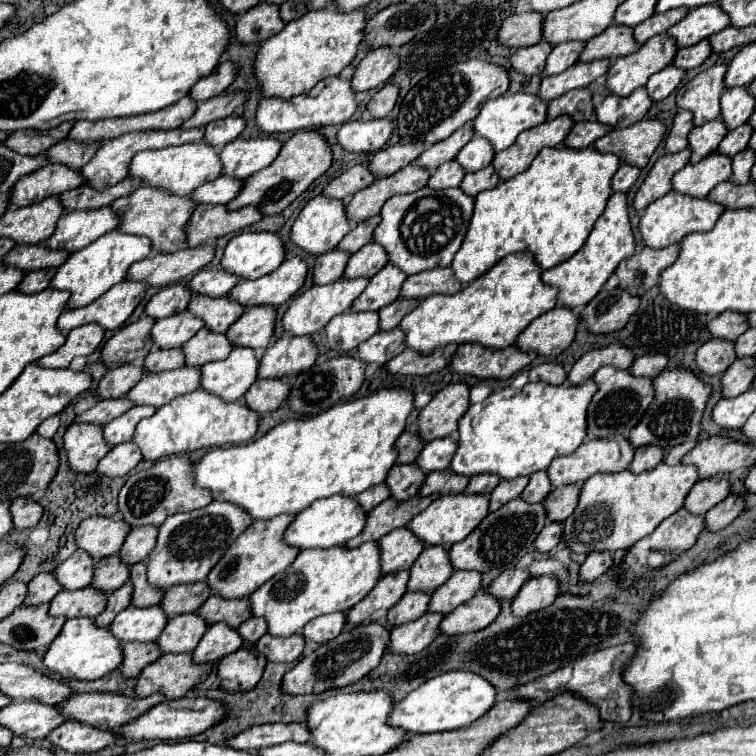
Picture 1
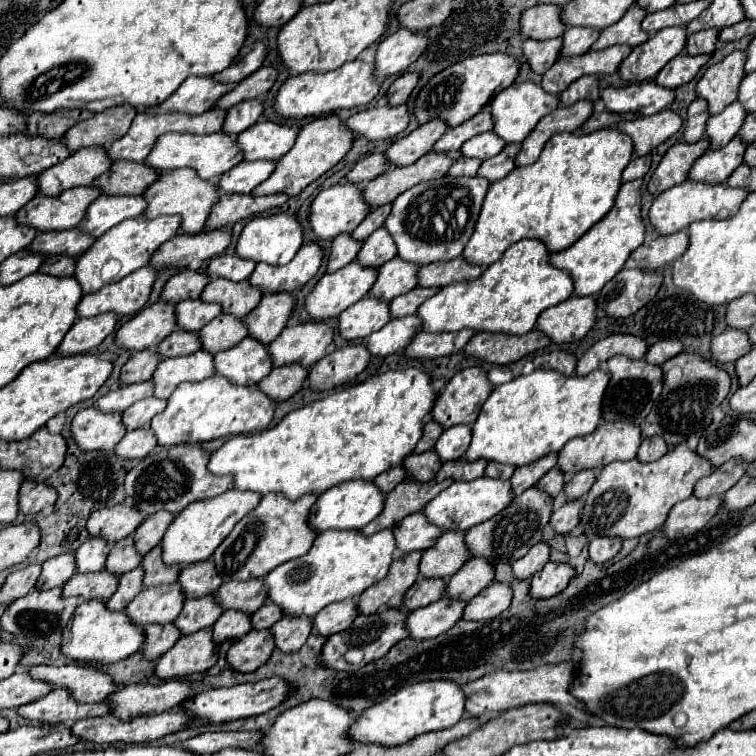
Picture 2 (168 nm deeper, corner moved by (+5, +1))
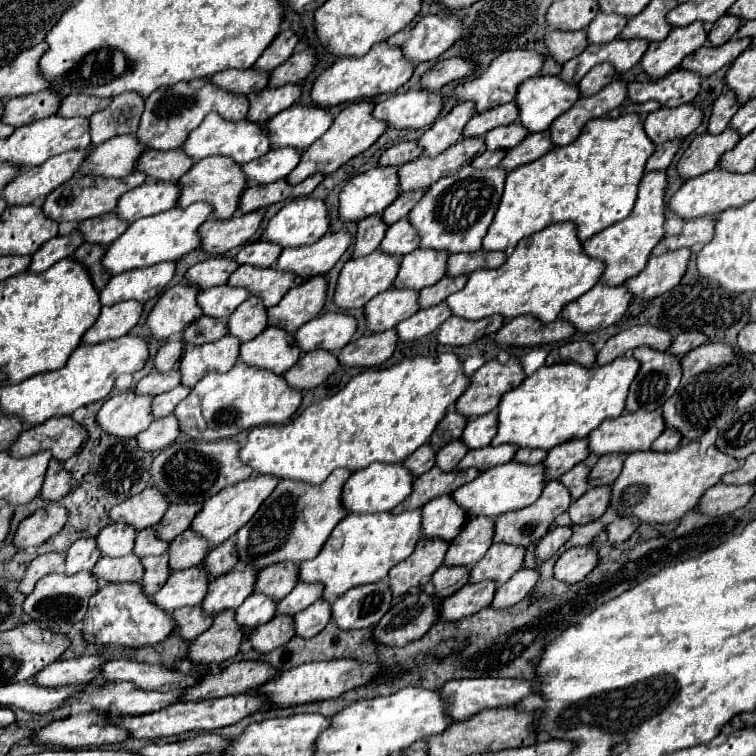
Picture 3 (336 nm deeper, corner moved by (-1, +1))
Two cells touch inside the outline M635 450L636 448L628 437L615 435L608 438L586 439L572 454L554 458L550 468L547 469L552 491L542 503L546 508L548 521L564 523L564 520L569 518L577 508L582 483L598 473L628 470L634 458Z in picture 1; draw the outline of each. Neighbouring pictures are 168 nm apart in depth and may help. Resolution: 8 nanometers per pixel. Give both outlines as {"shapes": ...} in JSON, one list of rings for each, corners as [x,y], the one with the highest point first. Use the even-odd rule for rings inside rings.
{"shapes":[[[[615,435],[608,438],[586,439],[577,450],[566,456],[558,456],[552,460],[547,469],[552,489],[567,484],[585,483],[588,478],[603,472],[620,472],[628,470],[634,458],[636,448],[628,437]]],[[[582,483],[567,484],[552,489],[542,503],[547,511],[548,521],[564,523],[564,520],[569,518],[577,508],[581,489]]]]}

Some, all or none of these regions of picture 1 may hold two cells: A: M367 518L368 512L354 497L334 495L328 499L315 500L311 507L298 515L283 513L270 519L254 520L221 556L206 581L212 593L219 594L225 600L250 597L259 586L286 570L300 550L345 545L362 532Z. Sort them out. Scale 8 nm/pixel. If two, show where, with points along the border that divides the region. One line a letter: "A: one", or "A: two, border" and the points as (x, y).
A: two, border (296, 515), (286, 527), (283, 538), (300, 549)

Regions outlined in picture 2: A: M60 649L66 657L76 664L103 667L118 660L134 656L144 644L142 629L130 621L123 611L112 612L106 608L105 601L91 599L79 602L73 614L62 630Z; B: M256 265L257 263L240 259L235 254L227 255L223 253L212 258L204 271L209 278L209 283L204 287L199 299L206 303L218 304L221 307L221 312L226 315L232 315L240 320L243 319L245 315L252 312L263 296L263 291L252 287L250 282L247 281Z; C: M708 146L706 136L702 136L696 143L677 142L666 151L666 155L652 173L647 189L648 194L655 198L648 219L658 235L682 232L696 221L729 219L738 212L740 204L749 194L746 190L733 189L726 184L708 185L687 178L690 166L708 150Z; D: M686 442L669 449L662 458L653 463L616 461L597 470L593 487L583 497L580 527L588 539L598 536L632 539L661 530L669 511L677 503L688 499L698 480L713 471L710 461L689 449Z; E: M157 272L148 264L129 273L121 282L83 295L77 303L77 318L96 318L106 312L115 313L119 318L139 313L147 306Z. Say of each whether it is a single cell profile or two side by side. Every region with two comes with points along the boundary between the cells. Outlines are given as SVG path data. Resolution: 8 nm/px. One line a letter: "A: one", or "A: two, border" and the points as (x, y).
A: one
B: two, border (209, 280), (216, 277), (227, 278), (232, 281), (246, 280)
C: two, border (687, 178), (670, 186), (654, 196)
D: one
E: one

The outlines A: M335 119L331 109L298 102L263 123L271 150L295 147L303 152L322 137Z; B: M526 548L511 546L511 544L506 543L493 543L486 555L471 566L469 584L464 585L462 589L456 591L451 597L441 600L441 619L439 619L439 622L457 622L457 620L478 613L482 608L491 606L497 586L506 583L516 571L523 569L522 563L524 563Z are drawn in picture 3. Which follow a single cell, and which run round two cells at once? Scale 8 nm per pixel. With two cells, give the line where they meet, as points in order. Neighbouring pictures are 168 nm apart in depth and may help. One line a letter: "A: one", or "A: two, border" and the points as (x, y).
A: one
B: two, border (469, 584), (488, 579), (497, 585)

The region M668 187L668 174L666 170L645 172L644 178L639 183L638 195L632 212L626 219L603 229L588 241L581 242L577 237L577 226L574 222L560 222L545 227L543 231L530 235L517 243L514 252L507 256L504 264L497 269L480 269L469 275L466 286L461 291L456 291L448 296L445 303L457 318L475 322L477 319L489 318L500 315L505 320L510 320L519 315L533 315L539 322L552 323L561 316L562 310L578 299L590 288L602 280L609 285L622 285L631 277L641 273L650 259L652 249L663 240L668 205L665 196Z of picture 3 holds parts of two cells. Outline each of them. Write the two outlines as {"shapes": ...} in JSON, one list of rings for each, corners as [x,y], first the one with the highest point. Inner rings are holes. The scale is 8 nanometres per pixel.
{"shapes":[[[[666,170],[645,172],[639,183],[638,195],[632,212],[626,219],[603,229],[588,241],[583,242],[583,249],[589,257],[604,261],[605,270],[601,280],[609,285],[622,285],[631,277],[641,273],[650,259],[652,249],[663,240],[668,205],[665,196],[668,187]]],[[[560,222],[545,227],[543,231],[530,235],[517,243],[514,252],[507,256],[504,264],[497,269],[480,269],[469,275],[466,286],[448,296],[445,303],[457,318],[475,322],[477,319],[500,315],[510,320],[519,315],[533,315],[539,322],[552,323],[561,316],[562,310],[578,299],[601,280],[605,264],[600,259],[589,257],[583,249],[583,242],[577,237],[577,226],[574,222]]]]}

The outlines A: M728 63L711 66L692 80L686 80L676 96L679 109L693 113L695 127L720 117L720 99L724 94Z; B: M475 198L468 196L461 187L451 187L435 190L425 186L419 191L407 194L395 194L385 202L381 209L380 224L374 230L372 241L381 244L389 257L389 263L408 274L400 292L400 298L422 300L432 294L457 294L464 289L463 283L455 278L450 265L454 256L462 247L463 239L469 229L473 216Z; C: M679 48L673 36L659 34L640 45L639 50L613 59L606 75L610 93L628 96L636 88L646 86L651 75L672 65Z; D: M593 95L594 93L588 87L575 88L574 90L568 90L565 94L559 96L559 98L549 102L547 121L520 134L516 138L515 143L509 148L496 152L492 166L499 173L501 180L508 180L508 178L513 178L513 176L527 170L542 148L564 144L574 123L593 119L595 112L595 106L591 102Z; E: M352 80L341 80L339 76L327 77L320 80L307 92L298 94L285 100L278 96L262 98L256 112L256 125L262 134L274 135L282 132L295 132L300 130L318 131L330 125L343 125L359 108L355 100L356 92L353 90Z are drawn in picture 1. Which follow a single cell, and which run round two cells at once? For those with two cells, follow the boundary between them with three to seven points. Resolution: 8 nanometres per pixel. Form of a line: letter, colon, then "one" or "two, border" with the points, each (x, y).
A: one
B: two, border (449, 267), (437, 266), (408, 276)
C: one
D: two, border (547, 121), (565, 112), (574, 122)
E: one

